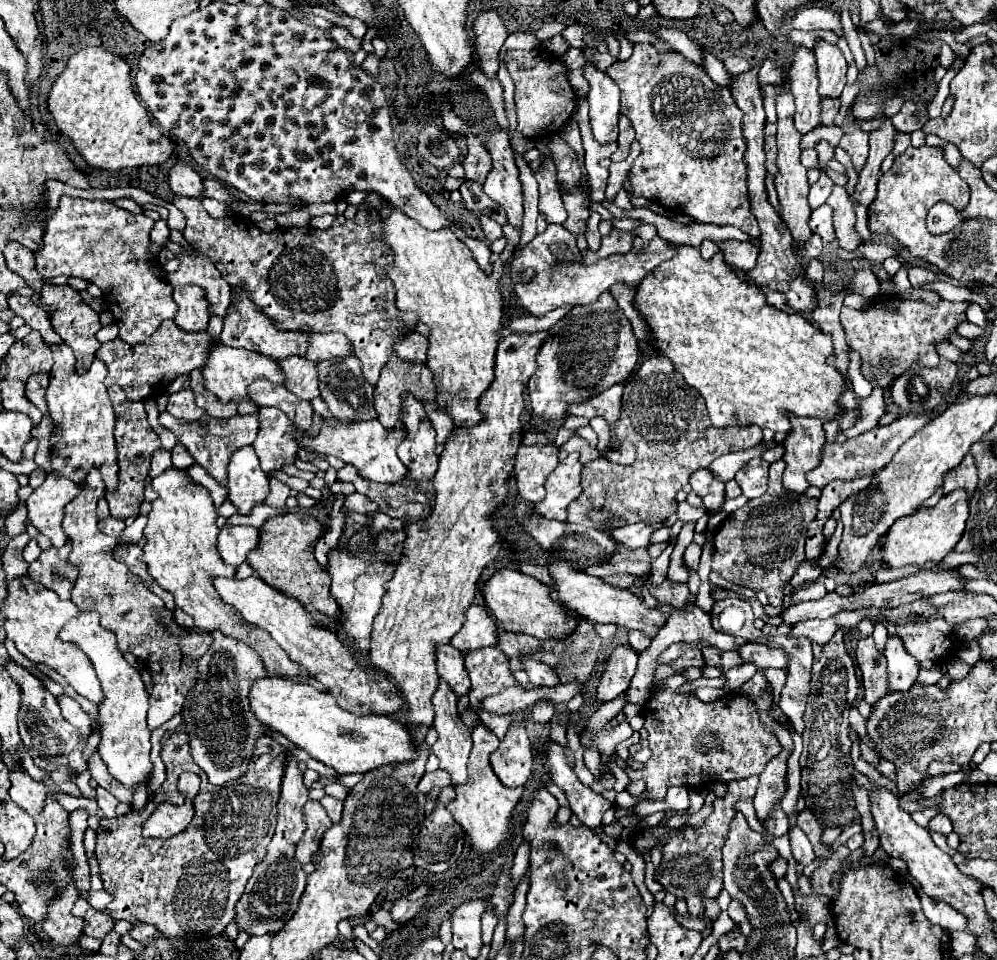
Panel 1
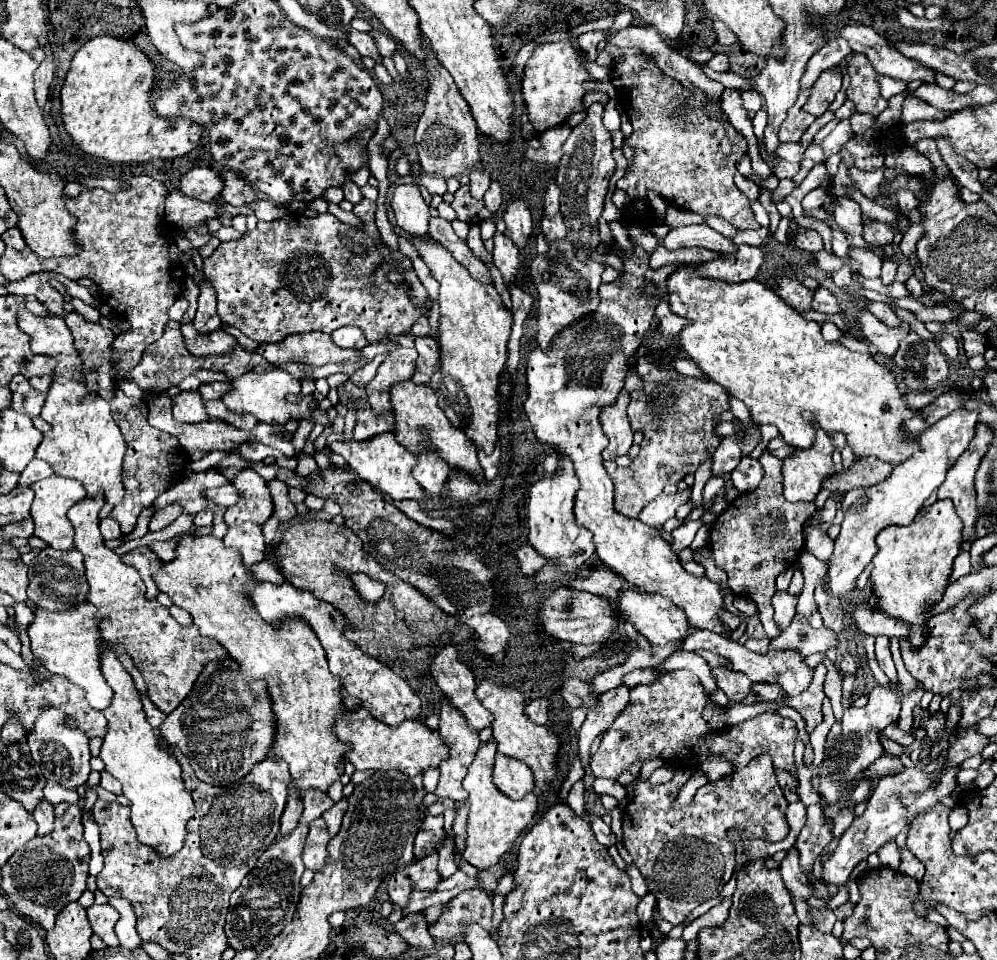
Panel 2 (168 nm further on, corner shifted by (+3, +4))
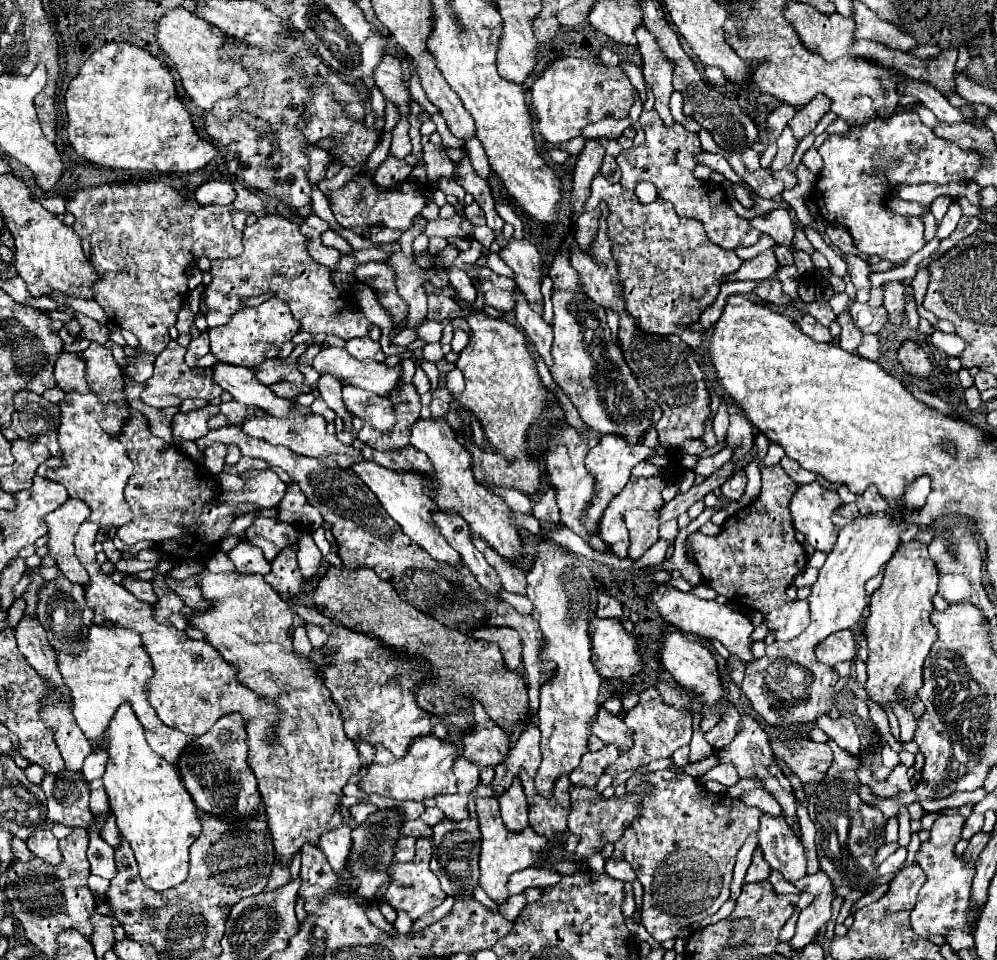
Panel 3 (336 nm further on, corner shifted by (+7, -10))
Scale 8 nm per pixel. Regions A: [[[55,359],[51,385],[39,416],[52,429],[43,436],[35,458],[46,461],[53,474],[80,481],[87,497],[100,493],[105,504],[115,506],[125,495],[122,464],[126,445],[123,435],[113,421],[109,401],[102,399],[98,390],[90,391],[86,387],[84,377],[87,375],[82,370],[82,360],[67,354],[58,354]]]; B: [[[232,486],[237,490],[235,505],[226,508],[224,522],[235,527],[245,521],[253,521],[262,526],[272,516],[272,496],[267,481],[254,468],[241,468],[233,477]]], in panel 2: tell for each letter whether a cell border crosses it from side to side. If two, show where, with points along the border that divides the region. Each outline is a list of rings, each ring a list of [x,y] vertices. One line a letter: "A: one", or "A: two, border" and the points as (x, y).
A: one
B: one

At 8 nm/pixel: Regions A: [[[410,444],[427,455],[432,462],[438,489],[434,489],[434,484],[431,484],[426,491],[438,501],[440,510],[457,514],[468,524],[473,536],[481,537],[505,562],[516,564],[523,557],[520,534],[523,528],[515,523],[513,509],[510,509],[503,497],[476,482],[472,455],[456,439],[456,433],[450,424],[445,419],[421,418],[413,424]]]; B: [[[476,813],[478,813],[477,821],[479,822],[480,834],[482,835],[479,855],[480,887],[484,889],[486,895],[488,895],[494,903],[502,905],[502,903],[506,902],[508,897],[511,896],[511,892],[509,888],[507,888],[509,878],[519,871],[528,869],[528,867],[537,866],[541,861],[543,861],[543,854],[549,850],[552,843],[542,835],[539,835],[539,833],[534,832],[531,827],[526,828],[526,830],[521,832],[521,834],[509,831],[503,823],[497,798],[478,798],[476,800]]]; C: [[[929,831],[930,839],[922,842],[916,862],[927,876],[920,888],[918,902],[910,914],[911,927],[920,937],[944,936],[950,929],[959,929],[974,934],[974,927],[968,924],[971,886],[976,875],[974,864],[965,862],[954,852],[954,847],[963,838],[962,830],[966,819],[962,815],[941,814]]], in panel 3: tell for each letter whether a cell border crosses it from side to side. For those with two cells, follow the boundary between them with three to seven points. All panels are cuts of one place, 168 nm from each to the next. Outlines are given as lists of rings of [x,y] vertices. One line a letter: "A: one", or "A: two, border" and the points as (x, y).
A: one
B: one
C: one

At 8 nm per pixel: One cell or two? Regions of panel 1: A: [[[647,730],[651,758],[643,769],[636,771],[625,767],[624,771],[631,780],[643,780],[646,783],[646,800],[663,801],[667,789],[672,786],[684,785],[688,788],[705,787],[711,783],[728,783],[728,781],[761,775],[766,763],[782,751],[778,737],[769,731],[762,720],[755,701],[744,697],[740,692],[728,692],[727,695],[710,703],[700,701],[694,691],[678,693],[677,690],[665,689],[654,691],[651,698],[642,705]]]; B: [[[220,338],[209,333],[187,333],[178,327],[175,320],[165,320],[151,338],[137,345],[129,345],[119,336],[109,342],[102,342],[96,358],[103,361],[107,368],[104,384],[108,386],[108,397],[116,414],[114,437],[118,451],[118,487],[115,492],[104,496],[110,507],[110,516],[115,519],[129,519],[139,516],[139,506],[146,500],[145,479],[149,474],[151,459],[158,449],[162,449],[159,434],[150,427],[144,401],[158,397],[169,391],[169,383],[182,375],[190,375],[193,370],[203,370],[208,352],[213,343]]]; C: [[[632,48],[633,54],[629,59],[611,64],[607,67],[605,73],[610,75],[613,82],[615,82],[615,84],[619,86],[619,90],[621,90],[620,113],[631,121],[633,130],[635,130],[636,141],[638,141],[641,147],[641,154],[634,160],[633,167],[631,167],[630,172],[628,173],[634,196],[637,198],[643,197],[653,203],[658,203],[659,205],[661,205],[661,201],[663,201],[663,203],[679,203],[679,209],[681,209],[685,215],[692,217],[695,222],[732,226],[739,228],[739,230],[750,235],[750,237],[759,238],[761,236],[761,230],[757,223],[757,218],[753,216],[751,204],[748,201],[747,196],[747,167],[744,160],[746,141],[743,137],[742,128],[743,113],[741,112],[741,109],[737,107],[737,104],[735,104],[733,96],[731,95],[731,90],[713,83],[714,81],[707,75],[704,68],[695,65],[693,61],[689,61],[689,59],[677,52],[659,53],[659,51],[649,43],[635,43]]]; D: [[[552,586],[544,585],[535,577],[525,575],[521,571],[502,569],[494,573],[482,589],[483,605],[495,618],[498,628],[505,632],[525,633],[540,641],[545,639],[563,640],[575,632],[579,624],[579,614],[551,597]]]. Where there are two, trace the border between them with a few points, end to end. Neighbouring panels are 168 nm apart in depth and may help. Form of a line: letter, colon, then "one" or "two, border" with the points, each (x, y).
A: one
B: two, border (108, 387), (111, 384), (117, 384), (128, 399), (143, 401)
C: one
D: one

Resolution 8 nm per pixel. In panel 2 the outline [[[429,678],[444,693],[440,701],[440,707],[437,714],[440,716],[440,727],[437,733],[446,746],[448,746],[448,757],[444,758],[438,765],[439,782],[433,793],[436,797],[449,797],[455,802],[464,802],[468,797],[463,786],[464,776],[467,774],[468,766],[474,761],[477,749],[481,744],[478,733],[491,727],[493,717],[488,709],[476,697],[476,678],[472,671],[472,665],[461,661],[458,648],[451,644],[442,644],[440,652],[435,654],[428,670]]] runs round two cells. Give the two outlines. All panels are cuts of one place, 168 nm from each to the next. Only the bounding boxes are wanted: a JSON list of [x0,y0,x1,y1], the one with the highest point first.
[[427,644,493,732],[433,696,481,802]]

